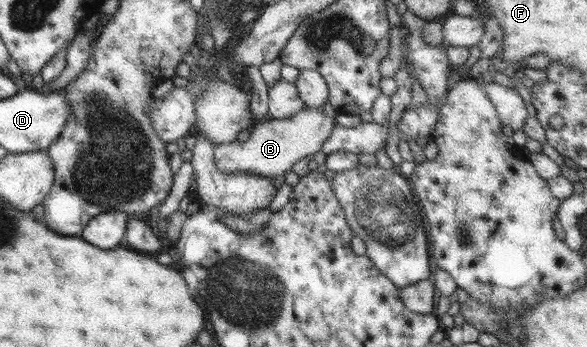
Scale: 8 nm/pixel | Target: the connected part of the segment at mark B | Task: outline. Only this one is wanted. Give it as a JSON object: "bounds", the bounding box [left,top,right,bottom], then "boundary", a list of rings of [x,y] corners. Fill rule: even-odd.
{"bounds":[212,107,334,180],"boundary":[[[306,107],[292,119],[269,118],[266,121],[255,122],[250,128],[251,136],[247,142],[235,141],[212,146],[214,164],[222,174],[248,172],[275,180],[286,175],[302,158],[310,158],[311,154],[322,151],[321,146],[328,141],[334,126],[334,117],[327,116],[322,107]]]}

